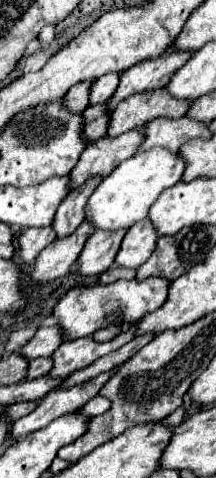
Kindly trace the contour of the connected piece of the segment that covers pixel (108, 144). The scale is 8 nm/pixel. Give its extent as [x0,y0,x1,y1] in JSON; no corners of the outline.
[68,128,144,190]

